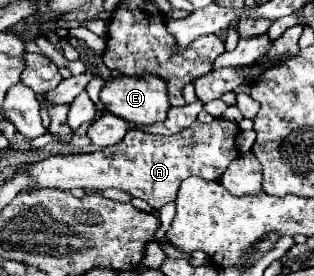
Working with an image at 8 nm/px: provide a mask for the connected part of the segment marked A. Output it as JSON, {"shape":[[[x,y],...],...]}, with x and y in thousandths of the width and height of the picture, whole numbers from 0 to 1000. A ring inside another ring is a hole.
{"shape":[[[688,428],[669,449],[624,435],[611,457],[554,493],[484,493],[420,464],[389,500],[389,514],[363,529],[255,565],[159,565],[134,587],[102,594],[96,630],[121,681],[261,681],[274,696],[376,681],[420,703],[427,717],[465,725],[484,754],[503,761],[529,732],[561,725],[567,674],[599,638],[701,652],[713,616],[758,565],[745,514],[752,486],[758,449],[720,442],[707,428]]]}

